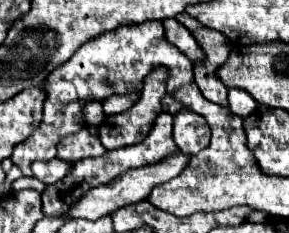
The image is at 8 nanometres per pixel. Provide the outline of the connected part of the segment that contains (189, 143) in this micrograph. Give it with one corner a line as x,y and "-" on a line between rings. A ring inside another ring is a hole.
182,109
174,115
174,143
180,151
196,155
210,141
210,127
206,119
194,111

